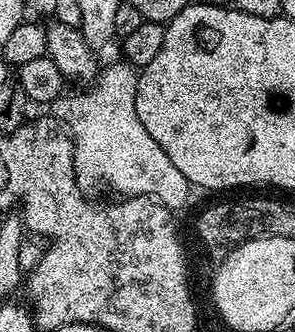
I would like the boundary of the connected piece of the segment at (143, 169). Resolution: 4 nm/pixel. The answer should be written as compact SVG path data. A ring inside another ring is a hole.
M118 59L112 65L104 64L99 70L97 80L84 93L75 93L72 97L62 95L49 105L50 112L56 121L63 122L68 133L71 134L73 151L73 163L75 164L75 178L84 194L96 195L102 189L108 189L120 198L124 197L152 197L154 201L160 201L166 209L178 211L187 201L187 196L193 193L193 187L169 163L169 155L157 144L157 139L145 131L137 116L137 87L139 86L139 73L134 65L130 65L123 59Z

